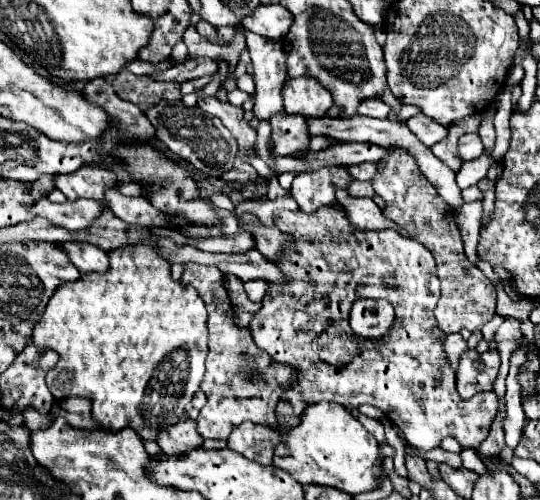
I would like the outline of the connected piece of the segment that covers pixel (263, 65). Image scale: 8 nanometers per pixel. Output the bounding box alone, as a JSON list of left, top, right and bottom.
[242,29,287,121]

